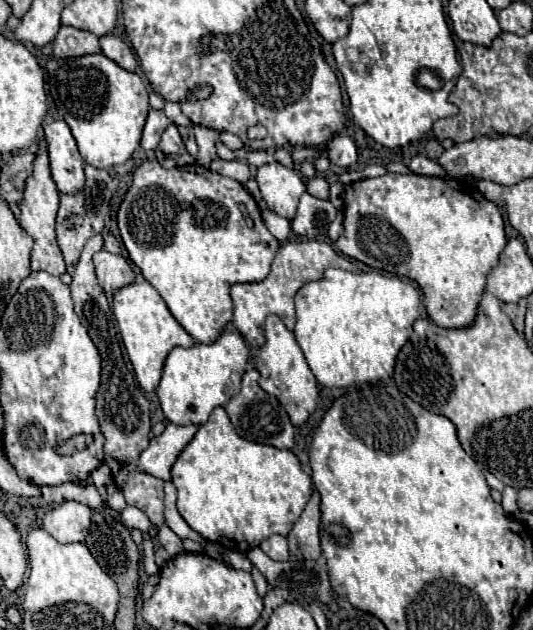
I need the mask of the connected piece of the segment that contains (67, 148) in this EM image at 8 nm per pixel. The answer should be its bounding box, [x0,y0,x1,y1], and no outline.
[43,119,85,193]

